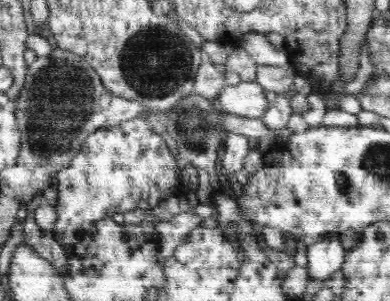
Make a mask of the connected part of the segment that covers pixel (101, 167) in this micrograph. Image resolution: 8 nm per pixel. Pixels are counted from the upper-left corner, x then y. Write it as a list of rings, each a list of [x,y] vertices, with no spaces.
[[[143,117],[89,134],[79,154],[57,172],[57,220],[53,224],[53,238],[70,252],[84,233],[92,231],[97,220],[112,217],[116,212],[155,209],[159,202],[172,199],[171,194],[184,194],[179,190],[178,162],[170,148]]]

